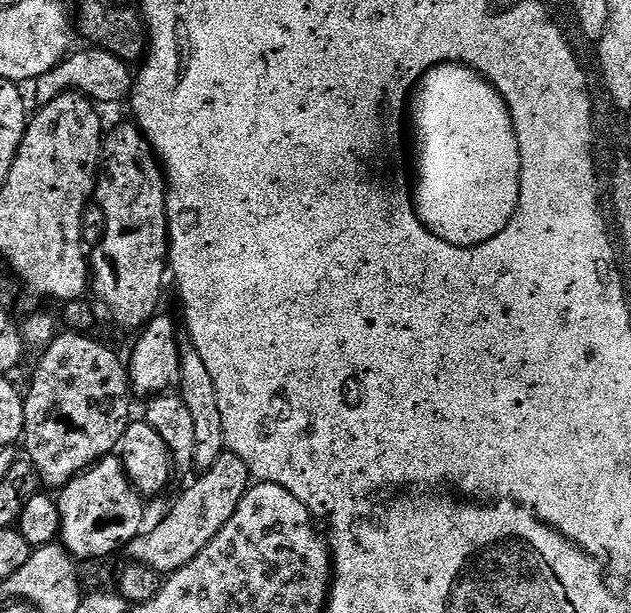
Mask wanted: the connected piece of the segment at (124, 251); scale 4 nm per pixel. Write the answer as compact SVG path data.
M133 121L122 123L119 127L109 128L108 134L105 136L102 145L102 162L98 169L98 178L94 184L94 198L93 202L98 203L98 207L102 210L102 215L106 218L106 228L102 231L102 240L98 243L98 248L89 252L88 258L90 260L90 282L92 284L92 295L99 304L103 303L104 306L110 310L110 315L122 327L135 327L141 329L159 314L160 307L158 302L162 299L162 278L167 278L168 275L168 236L166 233L166 189L167 182L166 176L162 170L161 162L155 152L154 147L146 140L146 135L140 130L138 124Z

